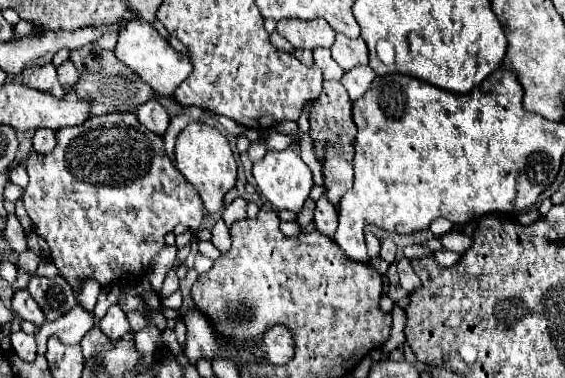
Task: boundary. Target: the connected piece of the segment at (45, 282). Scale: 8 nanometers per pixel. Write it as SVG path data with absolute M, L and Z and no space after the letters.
M33 276L27 290L33 296L33 300L39 304L39 308L43 310L43 314L49 322L57 320L59 316L63 316L77 304L69 282L59 276L57 278Z

